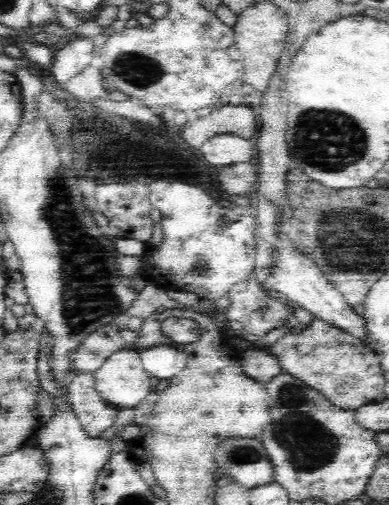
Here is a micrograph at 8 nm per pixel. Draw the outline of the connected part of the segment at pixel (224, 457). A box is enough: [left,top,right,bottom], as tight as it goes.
[215,439,275,489]

